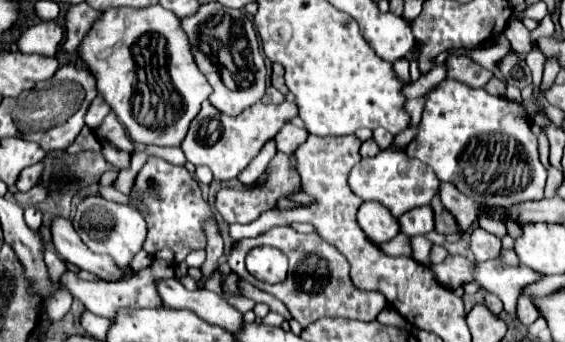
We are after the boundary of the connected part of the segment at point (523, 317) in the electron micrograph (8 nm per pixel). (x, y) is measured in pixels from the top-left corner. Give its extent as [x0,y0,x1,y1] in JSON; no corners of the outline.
[517,296,539,326]

